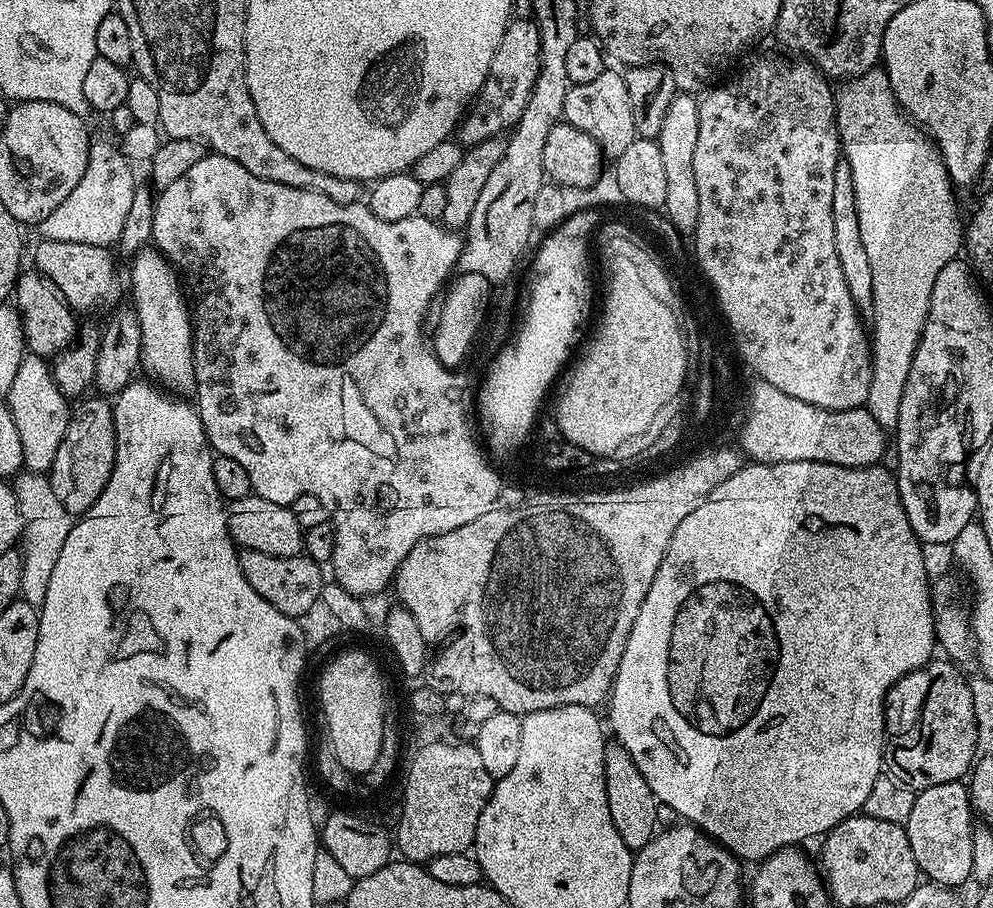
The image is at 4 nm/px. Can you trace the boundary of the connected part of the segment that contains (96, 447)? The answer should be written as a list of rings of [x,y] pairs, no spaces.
[[[93,397],[83,399],[82,404],[73,409],[66,434],[48,473],[51,490],[62,502],[63,508],[73,516],[81,516],[93,506],[101,496],[115,464],[113,405],[107,397]]]

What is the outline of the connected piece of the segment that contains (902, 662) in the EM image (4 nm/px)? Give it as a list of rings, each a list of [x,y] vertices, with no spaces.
[[[807,460],[807,461],[806,461],[806,462],[778,462],[778,463],[777,463],[777,464],[758,464],[758,463],[755,463],[755,462],[748,462],[748,463],[745,463],[745,465],[744,465],[744,467],[743,467],[743,468],[739,468],[739,470],[737,470],[737,472],[736,472],[736,473],[734,473],[734,475],[732,475],[732,476],[731,476],[731,477],[730,477],[730,478],[726,478],[726,482],[722,482],[722,486],[718,486],[718,487],[717,487],[717,488],[715,488],[715,489],[714,489],[714,491],[713,491],[713,492],[712,492],[712,493],[711,493],[711,494],[709,494],[709,495],[708,495],[708,498],[707,498],[707,499],[706,499],[706,500],[704,500],[704,501],[703,501],[703,502],[701,502],[701,504],[700,504],[700,505],[699,505],[699,506],[698,506],[698,510],[694,510],[694,511],[692,511],[692,513],[690,513],[690,514],[689,514],[689,515],[688,515],[688,516],[687,516],[687,517],[686,517],[686,518],[682,518],[682,526],[678,526],[678,530],[674,530],[674,538],[670,538],[670,546],[669,546],[669,547],[668,547],[668,549],[667,549],[667,550],[666,550],[666,554],[665,554],[665,555],[664,555],[664,557],[663,557],[663,558],[662,558],[662,566],[658,566],[658,574],[654,574],[654,582],[653,582],[653,583],[652,583],[652,585],[651,585],[651,586],[650,586],[650,590],[649,590],[649,591],[648,591],[648,593],[647,593],[647,594],[646,594],[646,602],[642,602],[642,610],[638,610],[638,618],[634,618],[634,630],[630,630],[630,638],[626,638],[626,650],[622,650],[622,662],[618,662],[618,670],[617,670],[617,671],[616,671],[616,677],[615,677],[615,678],[614,678],[614,682],[613,682],[613,683],[612,683],[612,690],[611,690],[611,692],[609,692],[609,693],[608,693],[608,698],[607,698],[607,701],[606,701],[606,709],[607,709],[607,708],[608,708],[608,720],[607,720],[607,716],[606,716],[606,724],[607,724],[607,727],[608,727],[608,728],[609,728],[609,729],[610,729],[610,732],[611,732],[611,735],[612,735],[612,732],[613,732],[613,734],[614,734],[614,735],[616,735],[616,736],[613,736],[613,737],[614,737],[614,740],[615,740],[615,743],[618,743],[618,744],[621,744],[621,746],[622,746],[622,747],[623,747],[623,748],[625,748],[625,749],[626,749],[626,750],[627,750],[627,752],[628,752],[628,753],[629,753],[629,754],[630,754],[630,758],[634,758],[634,764],[635,764],[635,765],[636,765],[636,766],[638,766],[638,770],[642,770],[642,778],[646,778],[646,786],[650,786],[650,790],[651,790],[651,791],[652,791],[652,793],[653,793],[653,794],[655,794],[655,796],[656,796],[656,798],[657,798],[657,801],[659,801],[659,803],[660,803],[660,804],[661,804],[661,805],[663,805],[663,807],[664,807],[664,804],[665,804],[665,806],[666,806],[666,807],[668,807],[668,808],[669,808],[669,810],[670,810],[670,811],[672,811],[672,812],[677,812],[677,814],[678,814],[678,815],[680,815],[680,816],[677,816],[677,817],[679,817],[679,819],[680,819],[680,820],[681,820],[681,821],[684,821],[684,822],[687,822],[687,823],[689,823],[689,824],[691,824],[691,825],[692,825],[692,827],[694,827],[694,828],[698,828],[698,829],[700,829],[700,831],[702,831],[702,832],[704,832],[704,833],[706,833],[706,835],[708,835],[708,836],[709,836],[709,838],[711,838],[711,839],[713,839],[713,840],[715,840],[715,841],[717,841],[717,842],[719,842],[719,844],[721,844],[721,846],[722,846],[722,847],[724,847],[724,848],[726,848],[726,849],[728,849],[728,851],[729,851],[729,852],[731,852],[731,853],[732,853],[732,855],[733,855],[733,856],[735,856],[735,857],[737,857],[737,858],[739,858],[739,859],[740,859],[740,860],[741,860],[741,861],[744,861],[744,862],[747,862],[747,860],[753,860],[753,862],[759,862],[759,861],[761,861],[761,860],[765,860],[765,859],[766,859],[766,857],[767,857],[767,856],[773,856],[773,854],[774,854],[774,853],[776,853],[776,852],[777,852],[777,851],[778,851],[778,850],[782,850],[782,849],[783,849],[783,848],[790,848],[790,847],[793,847],[793,846],[800,846],[800,845],[803,845],[803,843],[802,843],[802,842],[803,842],[803,840],[812,840],[812,839],[814,839],[814,838],[815,838],[815,836],[817,836],[817,838],[820,838],[820,837],[823,837],[823,836],[824,836],[824,835],[825,835],[825,834],[827,834],[827,833],[829,833],[829,832],[831,832],[831,831],[832,831],[832,829],[834,829],[834,828],[837,828],[837,826],[839,826],[839,825],[840,825],[840,824],[841,824],[841,823],[842,823],[842,822],[843,822],[843,820],[849,820],[849,819],[850,819],[850,818],[851,818],[851,817],[852,817],[852,816],[855,816],[855,815],[857,815],[857,813],[859,813],[859,812],[860,812],[860,811],[861,811],[861,809],[863,809],[863,806],[864,806],[864,803],[865,803],[865,802],[866,802],[866,798],[868,798],[868,797],[869,797],[869,795],[870,795],[870,790],[872,790],[872,789],[873,789],[873,787],[874,787],[874,784],[875,784],[875,782],[876,782],[876,781],[878,781],[878,778],[879,778],[879,776],[880,776],[880,773],[881,773],[881,771],[882,771],[882,769],[883,769],[883,768],[884,768],[884,767],[885,767],[885,764],[886,764],[886,701],[887,701],[887,698],[888,698],[888,691],[889,691],[889,690],[890,690],[890,689],[891,689],[891,688],[892,688],[892,687],[893,687],[893,686],[895,686],[895,684],[896,684],[896,683],[898,683],[898,681],[899,681],[899,680],[901,680],[901,679],[902,679],[902,678],[903,678],[903,676],[905,676],[905,675],[906,675],[906,674],[910,674],[910,673],[911,673],[911,672],[913,672],[913,671],[914,671],[914,670],[918,670],[918,669],[919,669],[919,668],[922,668],[922,667],[925,667],[925,665],[927,665],[927,664],[928,664],[928,663],[929,663],[929,661],[931,661],[931,660],[932,660],[932,659],[933,659],[933,656],[934,656],[934,653],[932,653],[932,651],[934,651],[934,650],[935,650],[935,651],[937,651],[937,648],[938,648],[938,645],[937,645],[937,643],[936,643],[936,627],[935,627],[935,626],[934,626],[934,618],[933,618],[933,617],[932,617],[932,588],[931,588],[931,587],[930,587],[930,580],[929,580],[929,584],[928,584],[928,568],[927,568],[927,566],[926,566],[926,565],[924,565],[924,552],[923,552],[923,551],[924,551],[924,552],[925,552],[925,549],[924,549],[924,548],[923,548],[923,547],[922,547],[922,545],[921,545],[921,542],[920,542],[920,539],[919,539],[919,537],[917,537],[917,536],[916,536],[916,534],[915,534],[915,532],[914,532],[914,530],[913,530],[913,529],[912,529],[912,526],[911,526],[911,524],[910,524],[910,518],[908,518],[908,517],[907,517],[907,516],[906,516],[906,510],[905,510],[905,509],[904,509],[904,506],[903,506],[903,504],[902,504],[902,502],[901,502],[901,501],[900,501],[900,488],[899,488],[899,486],[897,486],[897,485],[896,485],[896,477],[895,477],[895,475],[893,475],[893,473],[892,473],[892,472],[891,472],[891,471],[889,471],[889,472],[887,472],[887,470],[886,470],[886,469],[884,469],[884,466],[873,466],[873,467],[870,467],[870,468],[847,468],[847,467],[846,467],[846,466],[834,466],[834,465],[833,465],[833,464],[823,464],[823,463],[822,463],[822,462],[814,462],[814,461],[813,461],[813,460]]]

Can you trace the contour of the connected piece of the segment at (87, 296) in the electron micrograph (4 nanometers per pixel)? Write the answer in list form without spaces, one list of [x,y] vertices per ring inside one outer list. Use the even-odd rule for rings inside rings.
[[[41,239],[34,252],[35,269],[49,277],[73,308],[82,312],[100,305],[112,292],[116,274],[111,251],[89,243],[54,242]]]

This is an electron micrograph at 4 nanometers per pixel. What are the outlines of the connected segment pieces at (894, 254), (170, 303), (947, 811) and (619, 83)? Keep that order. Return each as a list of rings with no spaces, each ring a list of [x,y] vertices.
[[[883,67],[871,68],[866,74],[854,77],[847,81],[844,88],[835,93],[836,97],[836,128],[840,131],[840,143],[842,154],[846,163],[851,166],[852,177],[854,178],[854,188],[856,201],[858,202],[858,222],[862,226],[862,242],[866,246],[866,254],[870,257],[870,271],[874,273],[874,302],[872,303],[871,318],[875,331],[872,330],[870,339],[873,343],[872,351],[872,382],[870,384],[870,394],[866,405],[870,414],[886,430],[895,429],[898,422],[898,414],[902,410],[902,398],[906,390],[906,380],[912,369],[914,356],[920,345],[920,335],[928,322],[928,311],[930,310],[931,298],[934,294],[934,284],[938,282],[938,274],[946,266],[946,262],[957,259],[961,255],[962,245],[966,240],[966,228],[961,222],[960,208],[956,205],[957,189],[952,183],[952,178],[944,165],[944,159],[940,157],[940,152],[931,136],[925,134],[909,117],[903,108],[897,103],[896,95],[893,92],[892,84],[888,81],[887,71]]]
[[[155,247],[136,253],[131,261],[132,305],[142,326],[141,367],[152,377],[184,392],[195,387],[191,311],[175,268]]]
[[[964,780],[942,782],[942,786],[930,786],[916,792],[914,808],[904,829],[910,838],[910,848],[914,850],[916,864],[931,883],[959,889],[960,884],[972,880],[973,827],[972,795],[968,793],[968,784]]]
[[[606,70],[602,74],[598,74],[598,78],[594,78],[594,82],[571,85],[566,94],[564,120],[585,132],[608,158],[622,155],[626,146],[630,146],[630,142],[634,142],[638,138],[634,130],[634,109],[630,106],[630,90],[626,90],[626,82],[619,71]]]

